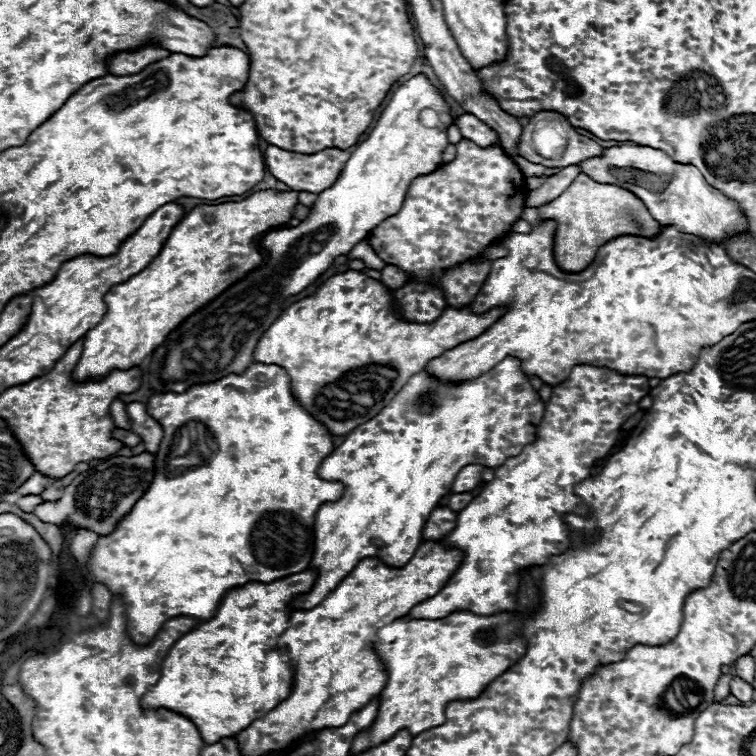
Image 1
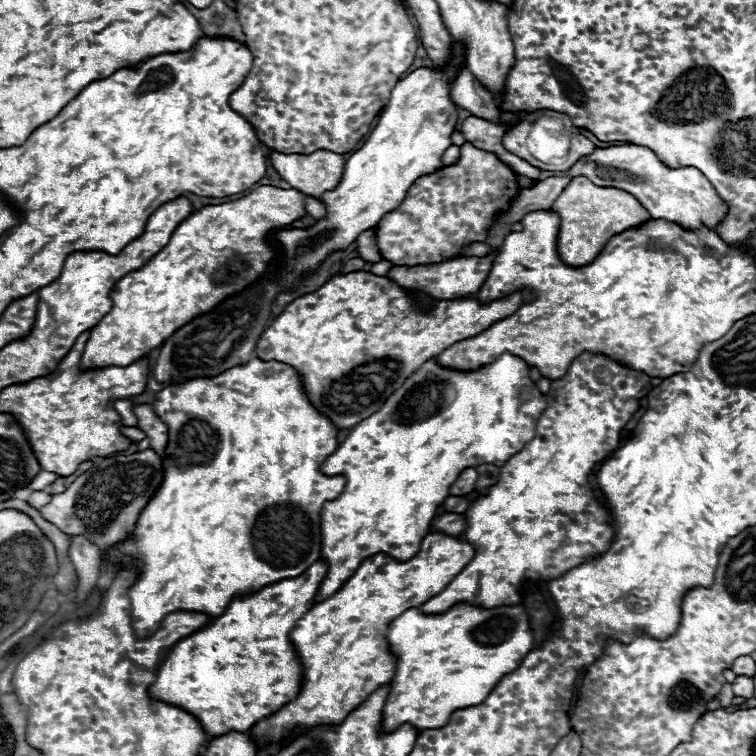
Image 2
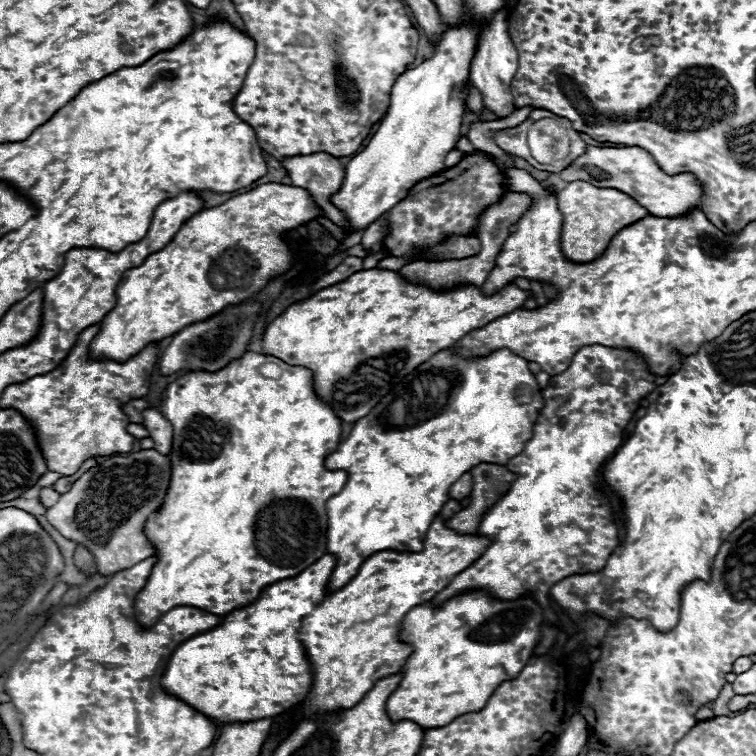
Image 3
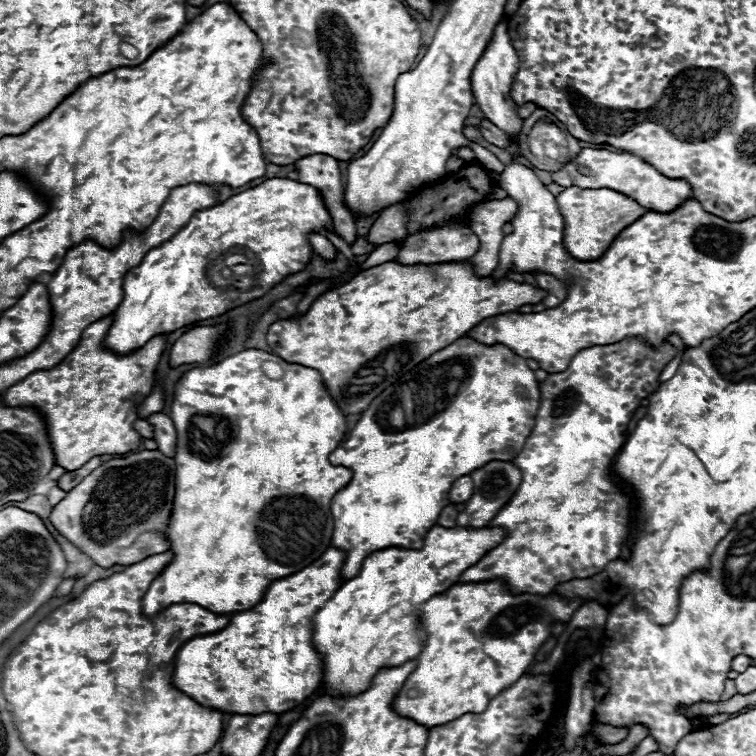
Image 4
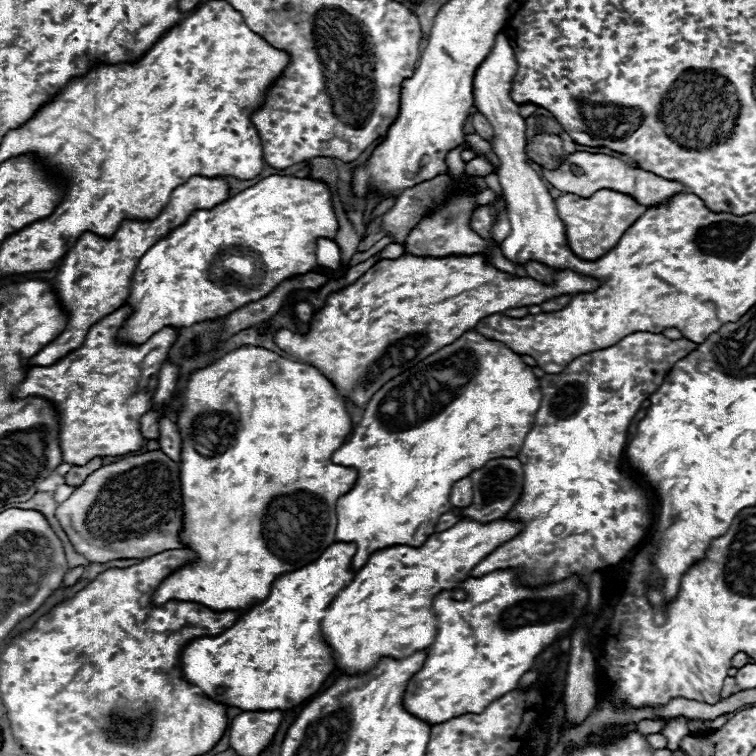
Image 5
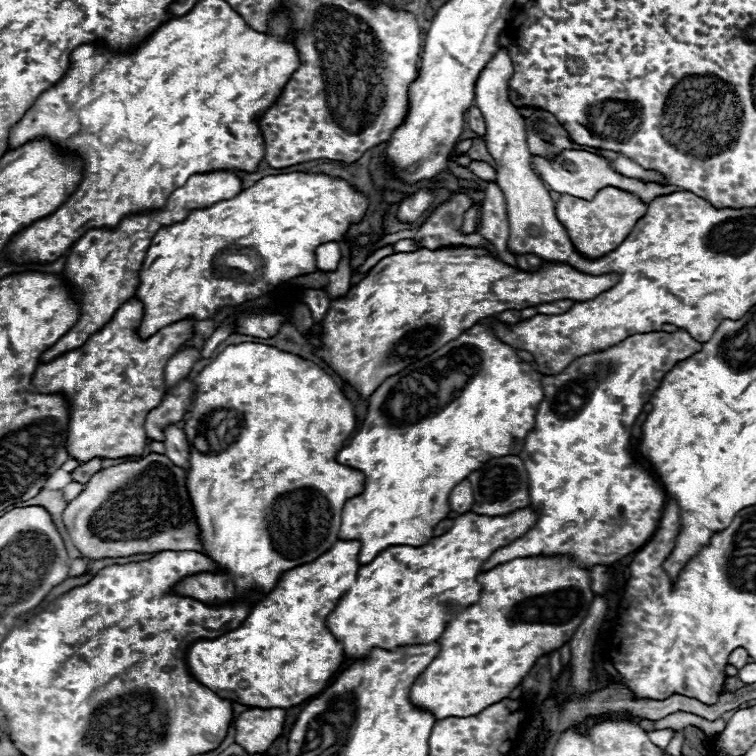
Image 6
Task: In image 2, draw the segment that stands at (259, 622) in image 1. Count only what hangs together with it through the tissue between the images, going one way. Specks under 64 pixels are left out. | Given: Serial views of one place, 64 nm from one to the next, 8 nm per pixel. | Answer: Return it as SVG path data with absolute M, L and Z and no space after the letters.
M316 562L312 564L312 568L308 568L296 578L272 582L268 586L262 586L254 594L234 596L218 618L214 618L198 632L182 638L170 648L166 660L160 666L156 682L150 686L150 696L196 716L210 738L218 738L224 732L232 730L246 732L260 718L280 710L286 702L298 696L302 682L302 664L296 656L292 642L288 640L288 634L296 626L296 620L312 608L312 600L324 574L326 564Z

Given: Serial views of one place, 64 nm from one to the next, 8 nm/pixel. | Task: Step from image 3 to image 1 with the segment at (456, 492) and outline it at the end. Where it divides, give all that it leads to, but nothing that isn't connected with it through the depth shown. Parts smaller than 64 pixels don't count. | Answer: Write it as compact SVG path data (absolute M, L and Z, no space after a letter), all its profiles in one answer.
M482 464L464 466L452 484L452 492L470 492L470 490L478 488L482 482L482 470L484 470Z

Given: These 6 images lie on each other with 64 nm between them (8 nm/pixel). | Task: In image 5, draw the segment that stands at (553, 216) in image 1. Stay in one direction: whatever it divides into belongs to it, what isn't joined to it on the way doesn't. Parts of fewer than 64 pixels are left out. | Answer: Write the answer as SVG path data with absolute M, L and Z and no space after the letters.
M602 188L588 198L564 192L560 198L556 198L556 210L566 226L566 242L570 250L582 260L596 260L604 256L620 240L620 236L646 212L646 206L638 204L628 194Z

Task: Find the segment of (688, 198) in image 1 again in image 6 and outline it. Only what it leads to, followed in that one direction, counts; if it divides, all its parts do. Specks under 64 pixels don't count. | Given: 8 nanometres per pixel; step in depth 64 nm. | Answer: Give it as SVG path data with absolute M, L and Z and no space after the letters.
M564 150L560 156L556 156L554 162L548 162L544 158L538 158L538 156L532 156L532 166L534 170L538 172L538 176L556 192L560 194L570 194L570 196L578 196L578 198L584 198L584 200L592 200L592 196L600 190L600 188L606 188L606 186L614 186L614 188L624 188L626 192L632 192L636 194L640 200L644 200L646 204L652 202L654 198L660 198L660 196L666 196L666 194L672 194L672 192L678 192L680 188L674 186L674 184L658 184L658 182L642 182L638 178L628 178L628 176L622 176L620 172L616 172L612 166L610 166L610 158L604 158L604 156L598 156L598 154L590 154L586 150Z

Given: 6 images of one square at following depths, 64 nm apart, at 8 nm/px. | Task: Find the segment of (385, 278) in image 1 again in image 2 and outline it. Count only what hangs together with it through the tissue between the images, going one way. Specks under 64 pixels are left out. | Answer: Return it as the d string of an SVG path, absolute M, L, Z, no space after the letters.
M472 256L472 258L456 258L456 260L444 262L444 264L416 266L416 268L392 266L386 276L402 288L420 288L440 300L458 300L458 298L474 296L482 288L484 280L488 278L488 272L492 268L492 262L494 262L494 258L490 258L490 256L488 258L474 258Z

